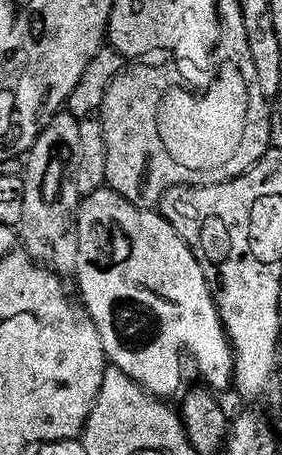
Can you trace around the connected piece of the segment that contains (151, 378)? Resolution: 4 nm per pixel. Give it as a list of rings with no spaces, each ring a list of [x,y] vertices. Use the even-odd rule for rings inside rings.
[[[105,187],[89,197],[91,216],[80,214],[77,226],[77,263],[75,279],[79,281],[80,302],[92,318],[99,331],[103,343],[106,360],[118,371],[144,388],[154,398],[170,399],[177,394],[185,379],[185,368],[194,365],[200,377],[210,390],[222,393],[234,382],[234,355],[232,343],[229,341],[218,315],[209,282],[198,259],[191,253],[190,247],[179,237],[174,227],[153,209],[131,205],[129,201]],[[119,299],[139,299],[141,303],[151,305],[163,321],[163,355],[157,353],[129,353],[119,349],[113,325],[111,325],[111,307]]]

